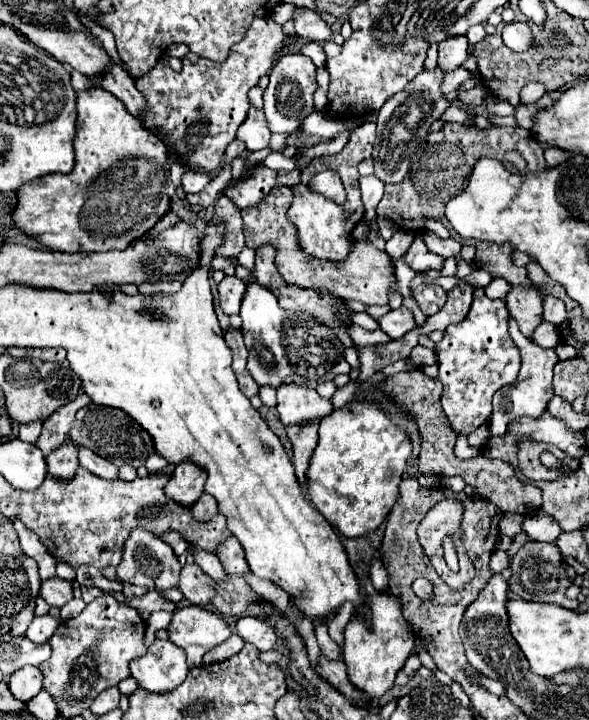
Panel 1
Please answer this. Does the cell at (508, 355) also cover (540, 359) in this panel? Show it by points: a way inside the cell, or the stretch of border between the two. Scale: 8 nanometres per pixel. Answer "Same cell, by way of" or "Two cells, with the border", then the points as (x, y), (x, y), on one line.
Two cells, with the border (487, 423), (489, 413), (492, 413), (491, 401), (494, 394), (500, 388), (516, 381), (521, 366), (520, 351), (509, 335), (508, 316), (510, 315)

